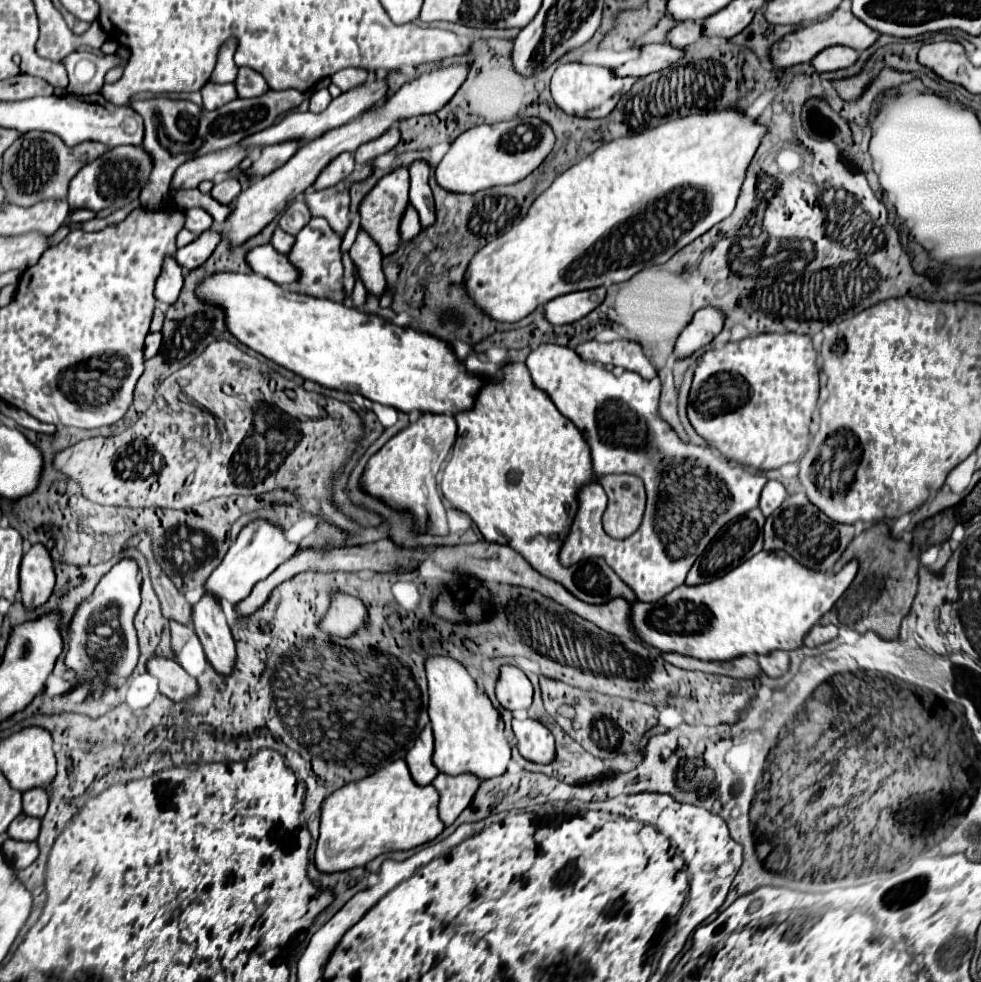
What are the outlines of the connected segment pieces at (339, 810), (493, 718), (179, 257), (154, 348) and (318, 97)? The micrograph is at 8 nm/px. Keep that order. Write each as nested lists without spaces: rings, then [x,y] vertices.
[[[394,761],[394,765],[386,765],[386,769],[362,781],[344,785],[324,801],[314,865],[320,873],[342,873],[364,867],[382,853],[408,851],[424,845],[444,831],[436,809],[436,789],[432,785],[416,785],[406,761]]]
[[[432,657],[426,661],[428,675],[428,715],[432,723],[434,753],[432,761],[440,773],[470,773],[480,781],[504,775],[510,761],[510,747],[504,735],[504,722],[486,695],[478,697],[476,681],[450,657]]]
[[[206,229],[204,233],[200,233],[192,243],[188,243],[186,247],[176,251],[176,261],[180,263],[180,267],[184,271],[196,269],[198,265],[202,265],[202,261],[206,261],[206,257],[210,257],[210,253],[216,249],[216,245],[220,243],[222,233],[216,229]]]
[[[148,333],[144,339],[144,357],[146,359],[154,357],[154,353],[158,353],[158,349],[160,349],[160,343],[162,343],[160,333]]]
[[[318,89],[310,97],[310,111],[312,113],[320,113],[320,111],[324,111],[330,105],[330,101],[332,101],[332,97],[330,97],[328,89]]]

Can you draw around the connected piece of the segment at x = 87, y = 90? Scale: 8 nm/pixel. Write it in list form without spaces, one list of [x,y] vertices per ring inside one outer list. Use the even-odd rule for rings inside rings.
[[[74,51],[62,59],[62,65],[66,67],[70,79],[68,93],[90,95],[90,93],[100,93],[106,71],[116,65],[126,65],[126,59],[120,59],[118,55],[96,57],[92,53]]]

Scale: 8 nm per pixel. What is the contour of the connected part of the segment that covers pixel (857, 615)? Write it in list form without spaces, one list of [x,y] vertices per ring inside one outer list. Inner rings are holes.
[[[874,523],[864,533],[854,537],[832,571],[840,571],[850,559],[858,561],[858,573],[836,605],[822,617],[822,623],[834,623],[836,627],[848,627],[858,633],[874,631],[882,639],[896,639],[900,621],[910,611],[916,595],[920,559],[912,555],[910,543],[890,539],[888,525],[884,523]]]

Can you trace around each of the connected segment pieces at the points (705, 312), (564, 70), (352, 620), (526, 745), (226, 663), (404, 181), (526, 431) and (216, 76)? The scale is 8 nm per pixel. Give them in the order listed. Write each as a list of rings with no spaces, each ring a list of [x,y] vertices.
[[[704,307],[700,311],[696,311],[690,325],[680,333],[674,355],[686,357],[686,355],[694,353],[696,349],[706,347],[722,331],[722,325],[724,325],[724,313],[720,309]]]
[[[564,63],[552,75],[552,97],[560,109],[578,117],[606,117],[614,105],[620,101],[624,93],[634,85],[634,77],[616,77],[612,69],[598,65],[580,65],[580,63]]]
[[[334,591],[330,593],[330,607],[322,617],[322,623],[330,625],[326,627],[328,631],[340,627],[340,637],[350,637],[366,625],[366,615],[366,607],[360,599],[342,591]]]
[[[514,719],[514,735],[518,737],[518,751],[524,759],[540,765],[554,761],[554,737],[538,721]]]
[[[202,595],[202,599],[194,605],[192,621],[208,663],[216,673],[230,675],[236,663],[236,647],[218,601]]]
[[[400,167],[396,171],[392,171],[390,175],[382,177],[376,187],[362,199],[358,211],[360,211],[360,225],[362,229],[366,229],[366,233],[370,233],[370,237],[378,243],[382,255],[392,255],[396,253],[396,249],[400,247],[400,221],[402,215],[408,207],[408,169]]]
[[[506,363],[496,373],[484,373],[484,387],[466,413],[456,413],[458,435],[452,457],[444,467],[440,489],[444,499],[466,513],[486,541],[506,543],[538,573],[564,585],[580,601],[600,605],[610,597],[636,601],[620,577],[602,561],[586,559],[572,567],[558,563],[562,537],[576,513],[576,493],[590,481],[600,481],[608,495],[604,531],[610,537],[632,535],[644,513],[644,483],[636,475],[594,477],[588,443],[576,425],[556,411],[546,393],[536,389],[524,363]]]
[[[232,37],[228,39],[222,47],[220,47],[220,55],[218,55],[218,63],[216,63],[216,69],[212,71],[212,77],[210,81],[212,83],[232,83],[236,79],[236,73],[238,73],[238,67],[234,63],[234,51],[238,47],[238,41]]]

